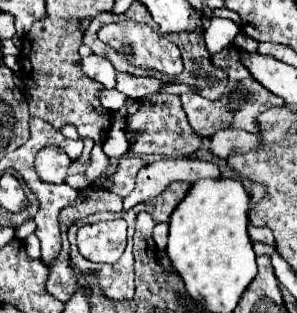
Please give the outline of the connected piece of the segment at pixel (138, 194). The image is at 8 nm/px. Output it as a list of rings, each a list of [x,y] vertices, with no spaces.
[[[159,159],[143,167],[137,175],[135,189],[123,199],[123,209],[129,210],[140,202],[145,202],[163,193],[163,189],[173,181],[195,183],[199,179],[217,179],[219,167],[209,161],[199,159]]]

